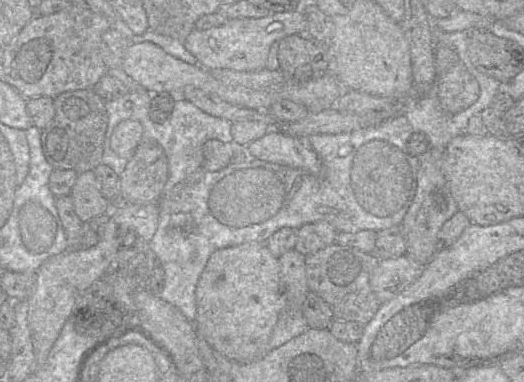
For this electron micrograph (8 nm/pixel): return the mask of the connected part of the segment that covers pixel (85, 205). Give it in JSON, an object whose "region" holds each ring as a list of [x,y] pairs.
{"region":[[[93,170],[78,174],[70,196],[82,222],[102,214],[110,217],[111,202],[102,194]]]}

